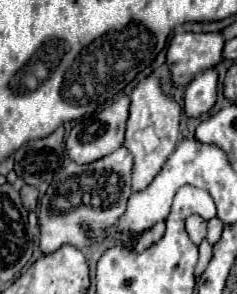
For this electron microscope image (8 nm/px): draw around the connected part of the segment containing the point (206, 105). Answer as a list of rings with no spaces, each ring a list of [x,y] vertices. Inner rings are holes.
[[[209,68],[193,78],[185,90],[185,114],[189,118],[199,118],[207,114],[217,100],[217,72]]]

